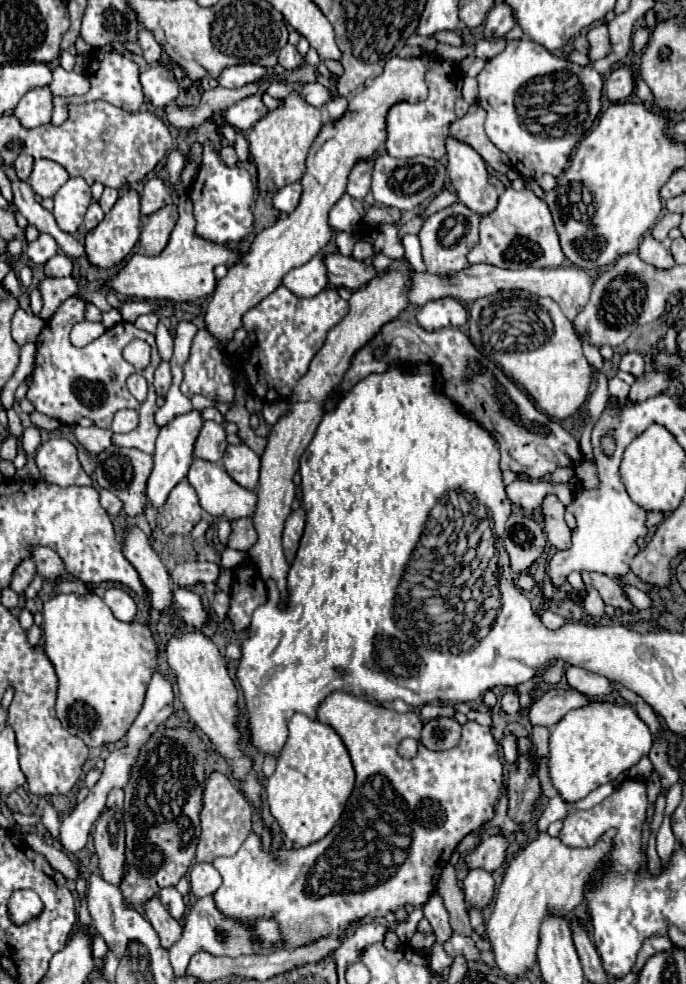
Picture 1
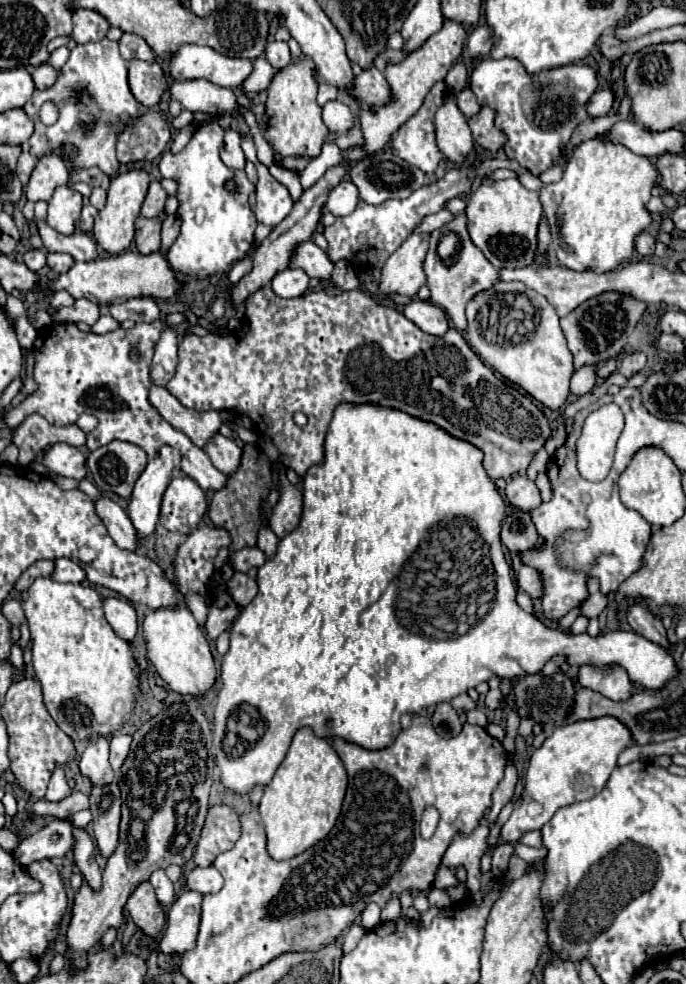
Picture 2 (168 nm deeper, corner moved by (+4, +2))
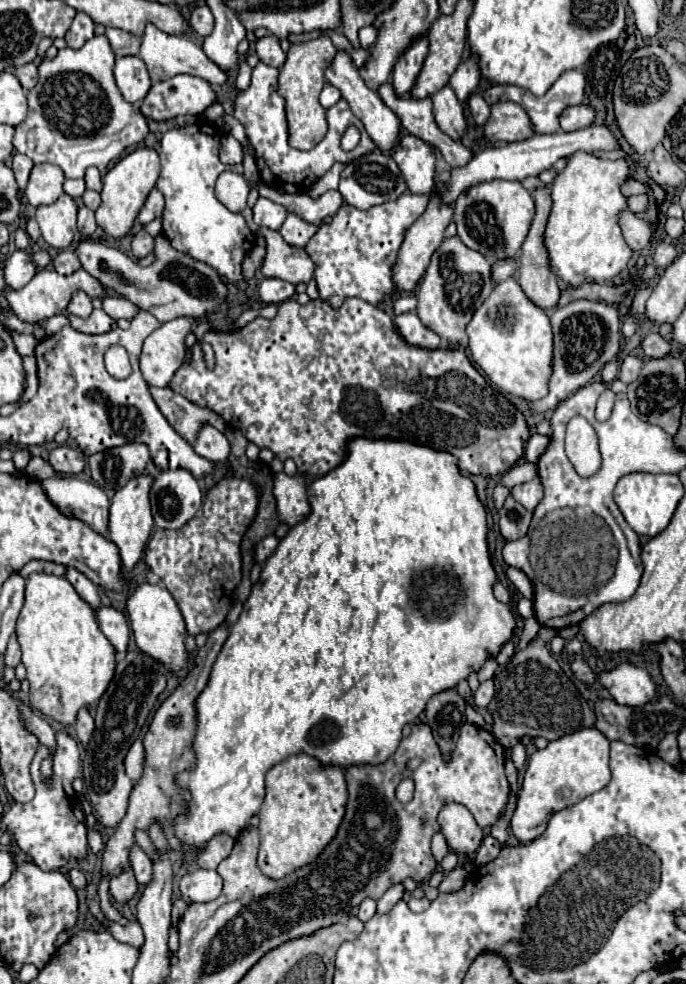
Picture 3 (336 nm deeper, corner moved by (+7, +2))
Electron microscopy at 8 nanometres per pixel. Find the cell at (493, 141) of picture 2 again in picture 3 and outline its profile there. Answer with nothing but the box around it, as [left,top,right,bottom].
[483,101,533,143]

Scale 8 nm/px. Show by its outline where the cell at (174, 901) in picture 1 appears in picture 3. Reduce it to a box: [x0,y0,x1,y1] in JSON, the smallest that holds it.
[131,845,153,885]

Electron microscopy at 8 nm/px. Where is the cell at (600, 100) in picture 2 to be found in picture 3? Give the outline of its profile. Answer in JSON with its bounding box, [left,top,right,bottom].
[561,105,595,131]

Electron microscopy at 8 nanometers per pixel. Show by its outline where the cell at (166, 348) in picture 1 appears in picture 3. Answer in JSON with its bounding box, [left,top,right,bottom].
[103,295,139,321]

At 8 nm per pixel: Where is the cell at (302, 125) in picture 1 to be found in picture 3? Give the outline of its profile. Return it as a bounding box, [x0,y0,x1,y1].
[277,35,335,149]

